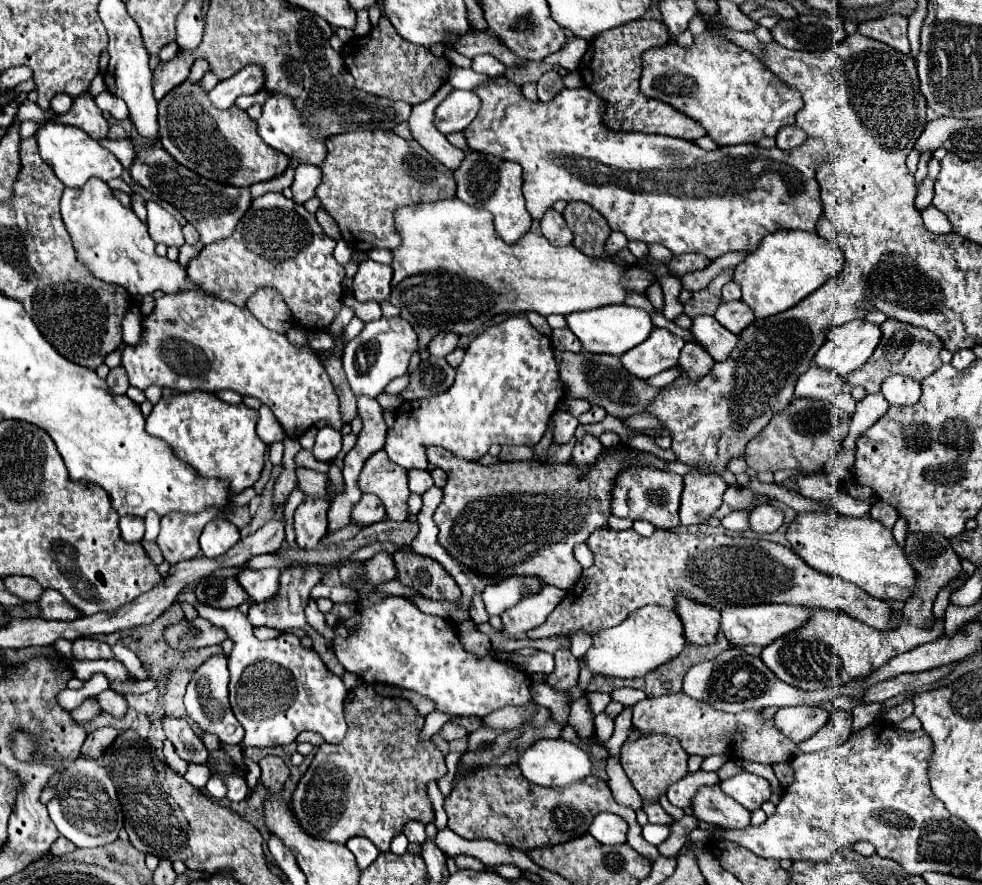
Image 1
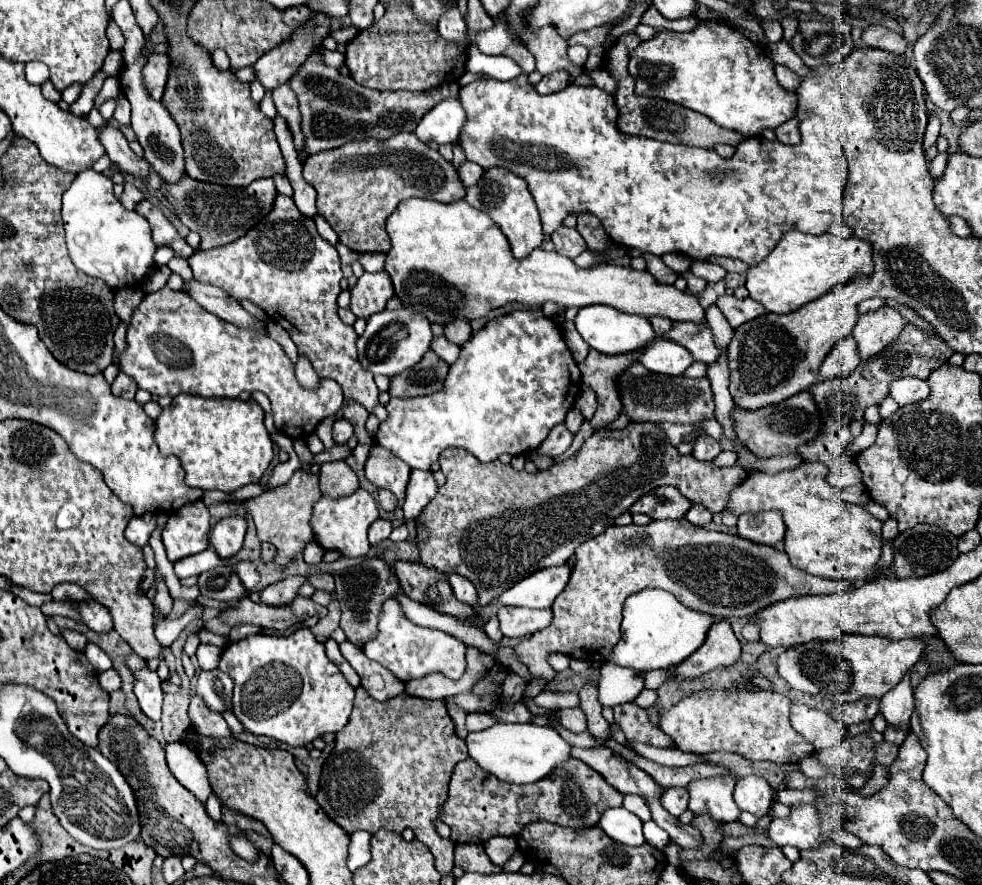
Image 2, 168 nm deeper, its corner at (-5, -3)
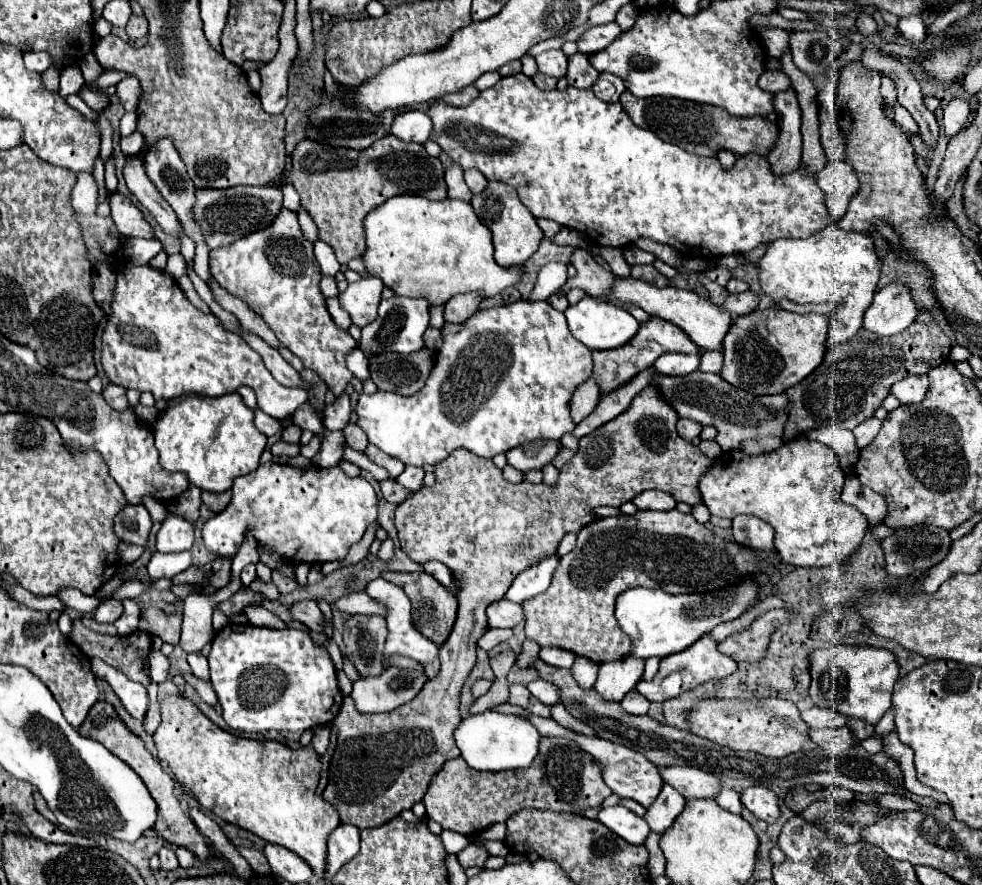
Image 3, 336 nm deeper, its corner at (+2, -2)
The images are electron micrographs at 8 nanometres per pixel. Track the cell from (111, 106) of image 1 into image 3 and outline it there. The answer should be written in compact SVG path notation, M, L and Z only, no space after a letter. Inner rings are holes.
M84 91L84 93L80 93L80 97L88 107L92 107L98 113L104 111L104 107L108 105L108 97L104 93L100 93L100 91Z

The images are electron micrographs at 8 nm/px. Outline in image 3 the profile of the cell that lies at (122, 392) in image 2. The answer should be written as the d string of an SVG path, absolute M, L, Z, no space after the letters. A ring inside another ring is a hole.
M110 383L104 391L102 391L102 397L106 399L106 403L116 409L116 411L124 411L128 407L128 401L126 401L126 389L124 387L118 387L116 383Z

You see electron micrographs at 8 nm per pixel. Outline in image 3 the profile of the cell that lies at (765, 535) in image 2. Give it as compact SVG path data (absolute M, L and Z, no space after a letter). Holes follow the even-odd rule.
M738 515L732 519L732 533L734 541L740 545L748 545L752 549L760 551L770 551L772 541L774 541L774 529L752 515Z

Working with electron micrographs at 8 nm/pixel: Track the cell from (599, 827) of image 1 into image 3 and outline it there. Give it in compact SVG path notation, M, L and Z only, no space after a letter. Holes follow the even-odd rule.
M622 805L600 809L598 821L604 823L612 833L616 833L618 837L622 837L624 841L628 841L632 845L642 845L646 835L650 833L648 823Z

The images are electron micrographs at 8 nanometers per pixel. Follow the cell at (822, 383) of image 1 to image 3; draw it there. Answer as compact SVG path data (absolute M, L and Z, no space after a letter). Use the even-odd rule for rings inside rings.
M828 225L824 231L810 235L808 239L778 239L768 245L764 257L758 261L758 281L762 291L774 301L780 303L788 299L792 303L838 303L838 309L830 317L830 345L848 343L860 329L864 311L870 307L876 283L880 279L880 259L874 251L874 239L856 231L844 231L838 225Z

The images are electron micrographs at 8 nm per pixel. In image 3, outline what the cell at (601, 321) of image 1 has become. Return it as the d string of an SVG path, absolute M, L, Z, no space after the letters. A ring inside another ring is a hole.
M584 297L576 305L568 307L564 315L572 335L578 341L582 341L588 349L616 349L620 345L626 345L638 333L638 327L640 327L640 323L624 307L610 305L594 297Z

